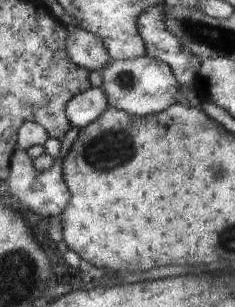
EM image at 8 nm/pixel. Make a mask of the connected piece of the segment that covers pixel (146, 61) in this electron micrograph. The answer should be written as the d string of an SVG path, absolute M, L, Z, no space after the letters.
M147 54L135 59L116 59L103 68L102 92L109 107L127 111L133 117L148 117L163 113L176 103L176 94L181 86L174 71L167 63L159 62Z

